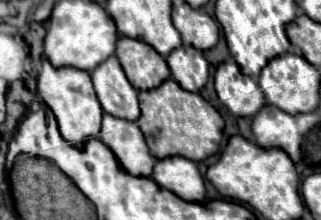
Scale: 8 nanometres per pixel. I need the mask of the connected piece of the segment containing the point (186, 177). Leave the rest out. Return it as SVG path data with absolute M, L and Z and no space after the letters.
M173 157L173 159L159 159L153 167L151 179L155 179L161 187L173 191L177 197L185 201L203 201L205 199L205 185L197 165L189 159Z

